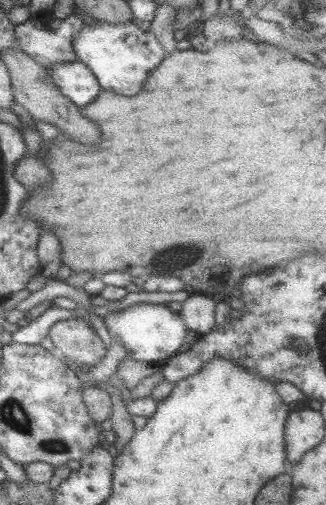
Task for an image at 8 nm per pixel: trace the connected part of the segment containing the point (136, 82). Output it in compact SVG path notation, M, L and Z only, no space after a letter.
M96 19L91 26L85 23L82 28L71 42L73 51L77 54L77 61L91 71L103 90L135 94L166 56L155 35L150 30L141 30L135 22L111 24Z

